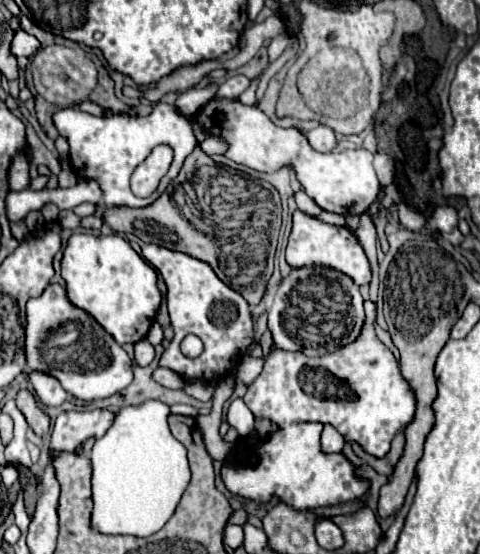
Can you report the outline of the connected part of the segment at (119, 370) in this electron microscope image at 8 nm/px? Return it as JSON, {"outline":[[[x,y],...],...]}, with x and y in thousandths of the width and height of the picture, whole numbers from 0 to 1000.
{"outline":[[[102,514],[77,540],[60,540],[56,543],[56,594],[52,594],[52,634],[56,634],[56,655],[65,666],[81,666],[81,670],[94,670],[110,681],[119,681],[131,695],[131,702],[140,709],[148,709],[152,717],[160,720],[173,720],[173,724],[194,724],[194,720],[215,720],[215,717],[231,717],[240,713],[244,706],[252,706],[256,699],[265,699],[273,688],[277,688],[277,673],[273,673],[273,648],[269,641],[252,630],[252,623],[244,623],[235,616],[235,608],[219,605],[215,594],[206,594],[198,583],[181,594],[181,597],[169,597],[165,612],[148,623],[135,623],[135,626],[119,626],[119,623],[106,623],[98,626],[98,612],[110,597],[119,597],[123,590],[140,587],[140,583],[160,583],[165,587],[165,558],[152,554],[135,532],[135,522],[127,514]]]}

